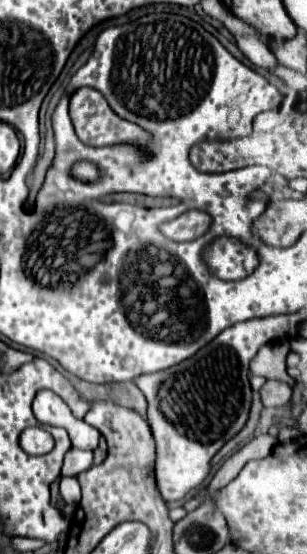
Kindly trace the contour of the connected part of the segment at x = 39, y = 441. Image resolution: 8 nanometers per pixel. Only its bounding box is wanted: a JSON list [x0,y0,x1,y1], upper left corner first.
[19,426,55,455]

